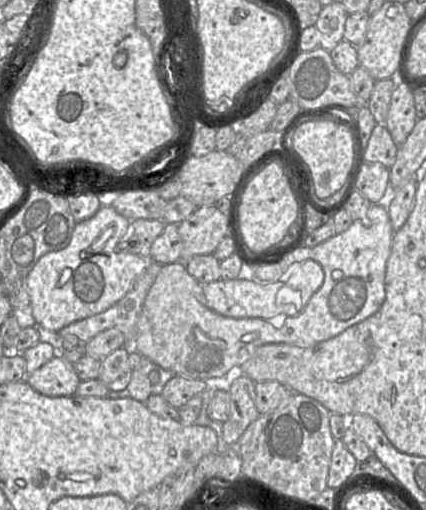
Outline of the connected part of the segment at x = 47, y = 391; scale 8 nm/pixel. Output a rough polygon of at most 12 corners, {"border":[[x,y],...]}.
{"border":[[55,355],[24,379],[48,397],[75,395],[73,363]]}

